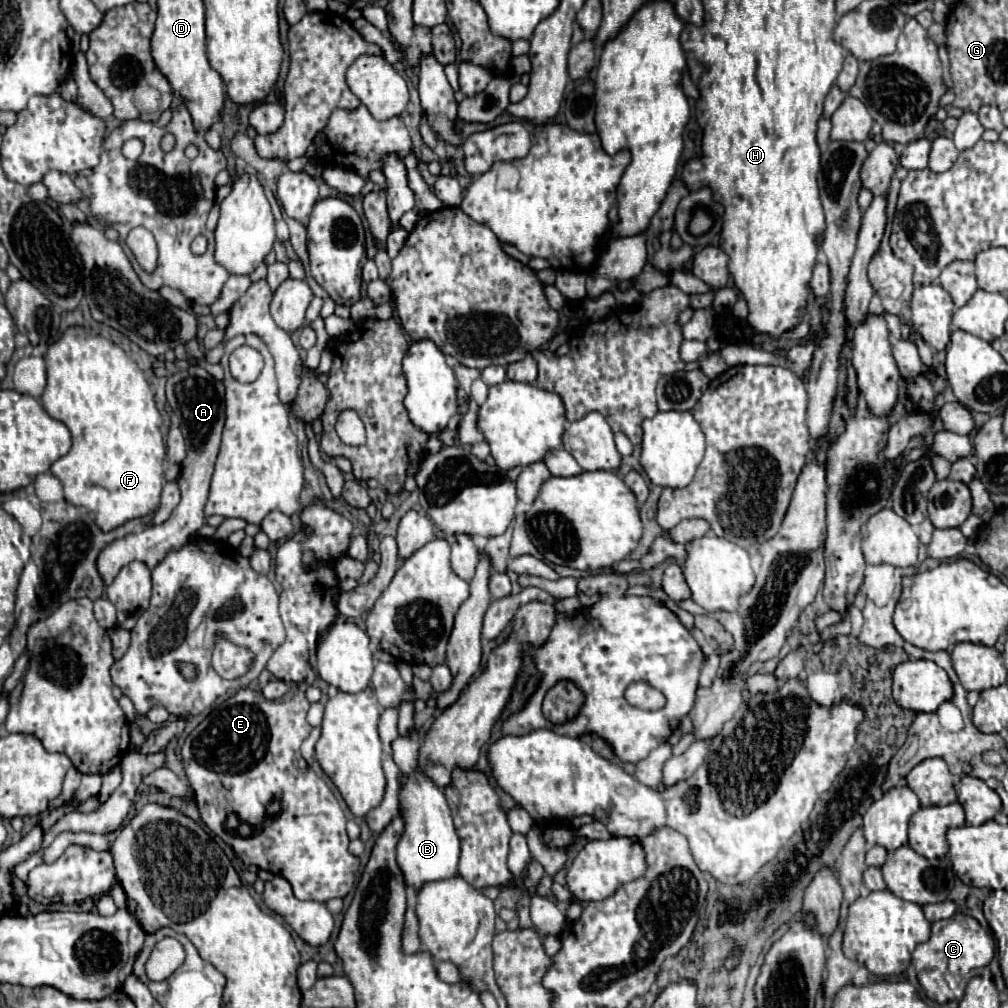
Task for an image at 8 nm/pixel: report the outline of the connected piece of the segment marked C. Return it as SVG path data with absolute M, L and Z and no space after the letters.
M954 914L950 920L938 920L932 924L932 936L928 942L916 946L916 950L912 952L912 964L926 996L930 1000L936 1000L938 1004L944 1004L950 1000L960 1000L970 978L986 968L992 956L994 940L978 924L978 920L964 914Z

